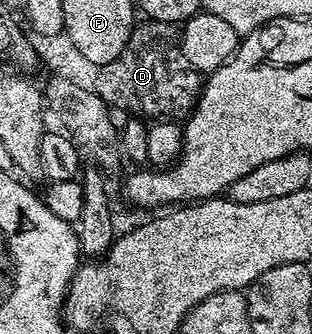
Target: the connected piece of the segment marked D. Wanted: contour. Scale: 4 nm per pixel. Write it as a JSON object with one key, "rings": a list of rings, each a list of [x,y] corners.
{"rings":[[[163,23],[137,24],[124,53],[99,70],[95,92],[109,107],[116,105],[128,115],[183,122],[192,116],[202,92],[202,74],[182,55],[177,30]]]}

